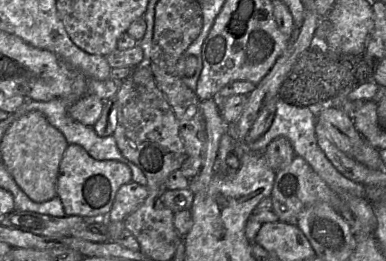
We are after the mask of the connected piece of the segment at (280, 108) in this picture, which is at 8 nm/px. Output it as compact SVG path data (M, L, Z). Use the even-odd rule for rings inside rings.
M279 98L276 102L272 124L268 131L254 143L253 150L264 152L271 141L278 137L284 137L291 143L295 154L303 158L331 189L335 192L345 192L365 198L365 186L343 176L318 146L315 134L316 112L316 110L308 107L290 105Z

